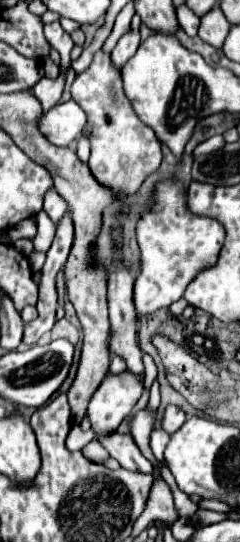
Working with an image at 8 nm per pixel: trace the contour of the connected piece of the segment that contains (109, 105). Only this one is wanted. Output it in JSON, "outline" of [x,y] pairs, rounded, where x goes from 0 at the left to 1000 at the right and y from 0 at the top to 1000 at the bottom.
{"outline":[[[400,96],[375,125],[317,140],[300,155],[300,185],[333,192],[333,199],[367,214],[350,244],[383,247],[383,280],[367,295],[375,314],[425,339],[475,351],[508,351],[525,358],[558,358],[583,339],[667,306],[667,258],[625,232],[575,221],[550,192],[525,185],[508,170],[500,129],[458,118],[458,100]]]}

